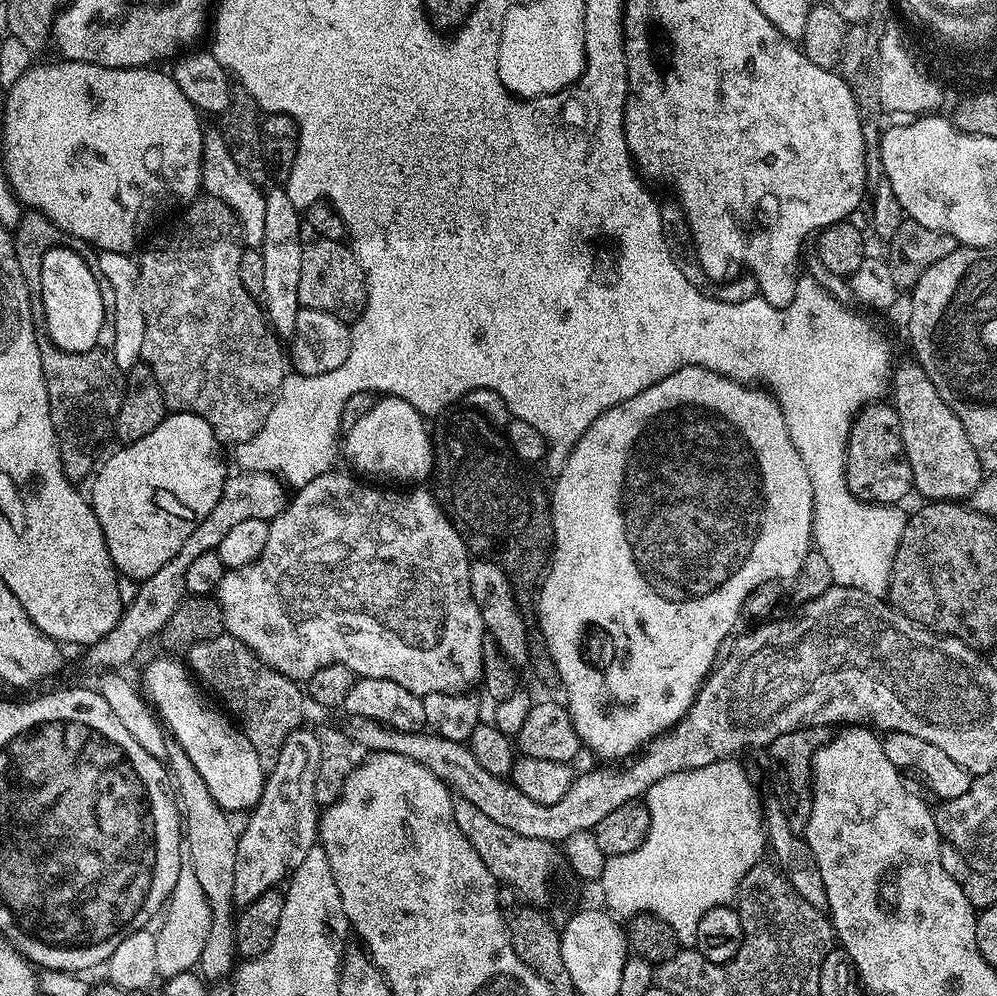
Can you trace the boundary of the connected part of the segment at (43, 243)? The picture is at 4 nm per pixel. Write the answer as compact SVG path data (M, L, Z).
M28 210L23 213L14 229L12 238L14 254L18 258L18 270L22 270L22 278L26 282L26 290L30 298L30 318L34 322L34 334L40 347L42 358L42 374L44 385L48 391L50 402L50 418L54 422L56 437L60 439L60 457L66 478L79 482L83 476L91 477L94 472L92 464L92 448L84 440L112 440L116 427L116 415L122 406L124 397L125 373L114 362L114 290L104 276L97 275L99 293L102 294L102 306L105 310L101 333L97 344L85 353L67 353L60 350L51 341L47 332L46 310L43 309L42 298L42 258L54 247L68 247L76 251L81 258L87 260L89 268L98 273L100 252L91 244L82 242L82 238L74 238L66 234L50 218L41 212Z

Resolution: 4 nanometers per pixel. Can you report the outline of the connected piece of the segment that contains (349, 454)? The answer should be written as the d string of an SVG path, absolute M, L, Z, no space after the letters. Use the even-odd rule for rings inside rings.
M381 395L375 401L372 408L366 410L366 414L353 427L350 432L342 436L344 441L344 456L348 459L348 464L361 477L377 476L377 481L388 482L384 480L397 480L397 485L408 486L411 480L420 480L424 482L432 475L433 470L433 453L434 440L428 437L428 428L425 417L421 416L418 410L414 410L414 406L410 406L410 402L406 402L397 396Z

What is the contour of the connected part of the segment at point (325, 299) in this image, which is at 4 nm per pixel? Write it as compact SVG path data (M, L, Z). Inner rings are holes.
M327 203L311 205L300 226L302 242L302 278L298 281L298 298L301 308L326 310L345 322L355 321L364 311L368 293L364 271L360 268L357 253L346 241L346 229L341 217Z

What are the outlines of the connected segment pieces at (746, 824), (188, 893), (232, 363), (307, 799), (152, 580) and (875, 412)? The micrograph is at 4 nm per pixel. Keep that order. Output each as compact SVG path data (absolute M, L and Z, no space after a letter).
M736 758L710 762L710 766L698 766L685 772L670 774L666 778L662 778L662 782L654 782L654 786L650 786L650 790L646 794L648 806L648 833L646 838L632 852L627 852L621 856L609 856L604 861L602 878L598 881L598 888L604 895L605 902L608 903L606 908L609 913L615 914L617 917L624 916L623 918L631 918L641 914L662 918L662 922L666 922L675 930L680 945L688 950L695 949L698 922L702 918L702 914L706 914L706 910L714 910L723 904L731 905L737 899L742 878L746 878L746 870L750 870L755 864L761 863L763 856L760 855L763 852L765 855L766 852L762 812L758 804L756 808L756 792L752 789L752 784L748 781L748 776L744 773L744 768L739 764L740 762Z
M181 866L172 896L162 912L160 929L154 932L154 966L157 977L177 976L193 971L199 965L202 946L206 946L206 934L210 934L211 921L210 906L206 902L206 894L202 894L202 886L198 886L198 878L194 878L194 870Z
M207 194L201 195L183 209L184 217L173 226L169 232L164 232L161 236L153 235L147 241L148 245L144 248L144 253L138 256L140 265L140 289L142 290L142 314L146 314L146 334L142 337L141 361L154 370L154 378L164 395L164 407L172 412L189 412L198 414L198 418L206 418L210 422L210 430L219 438L221 445L235 446L254 438L258 430L262 430L266 414L276 401L276 395L280 393L280 387L286 375L286 360L280 357L278 337L272 331L268 317L264 315L261 301L248 293L246 286L243 285L240 277L240 254L242 251L242 229L237 220L237 215L231 208L216 197Z
M301 726L290 733L286 742L282 742L282 750L276 759L276 765L267 773L262 790L262 798L251 809L247 817L248 825L244 832L239 833L236 842L236 857L234 858L234 894L232 903L243 906L254 902L266 894L266 890L283 885L291 876L292 871L310 854L310 850L318 844L318 805L314 798L314 782L318 774L318 750L320 738L315 731L307 732L307 727Z
M240 472L236 476L229 475L222 486L222 494L218 502L214 502L214 510L194 526L194 534L182 542L182 550L158 570L150 578L139 581L139 588L134 600L124 605L124 612L110 634L106 634L87 649L88 664L99 670L120 670L123 664L128 664L136 656L136 651L147 642L151 636L159 637L163 633L166 622L174 618L174 610L186 598L186 570L201 554L214 552L219 549L222 538L250 518L272 521L283 509L286 503L285 485L270 472Z
M873 402L861 407L852 421L846 450L846 482L857 500L869 504L901 503L907 492L913 491L910 462L904 453L902 426L896 409L888 402Z

